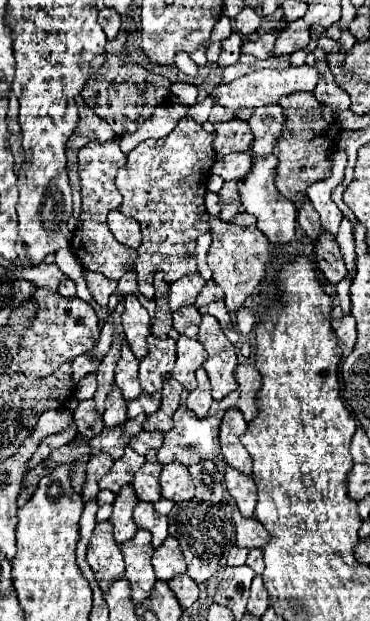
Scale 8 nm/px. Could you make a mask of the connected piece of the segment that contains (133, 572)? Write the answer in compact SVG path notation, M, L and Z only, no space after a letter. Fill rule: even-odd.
M139 530L131 540L121 544L121 554L125 560L125 578L131 582L131 600L133 604L141 604L157 580L151 564L151 534Z

